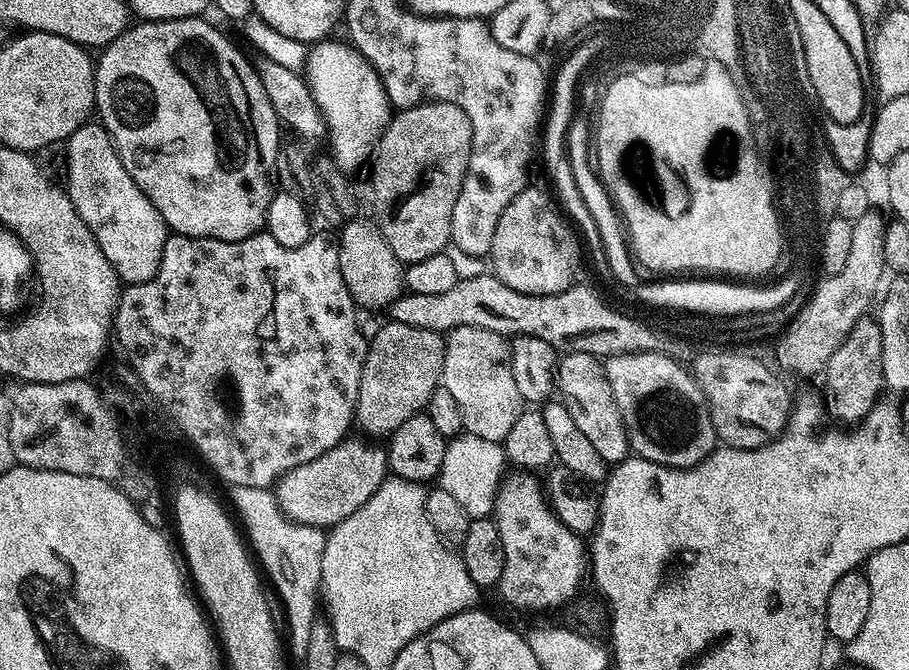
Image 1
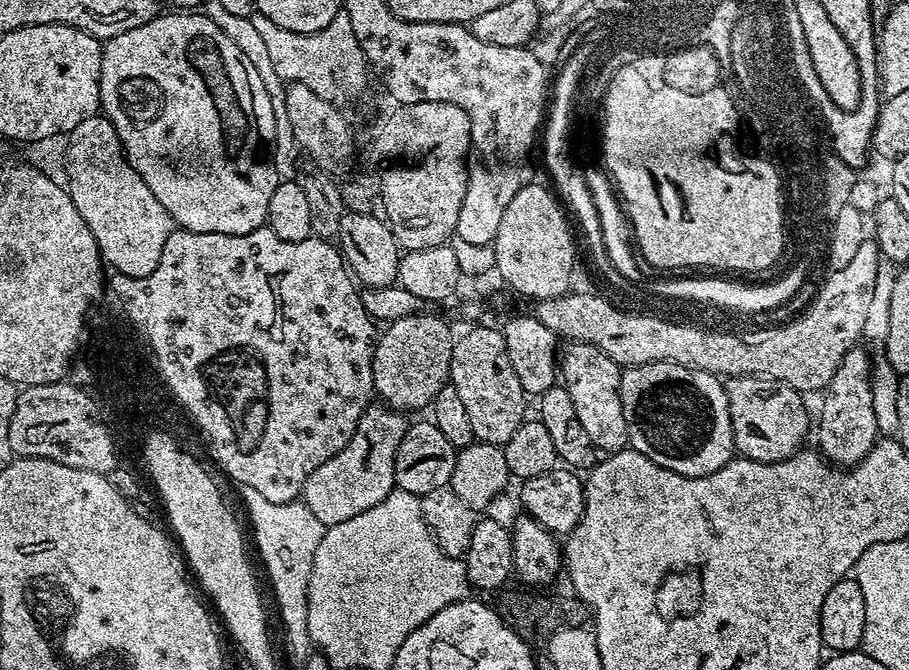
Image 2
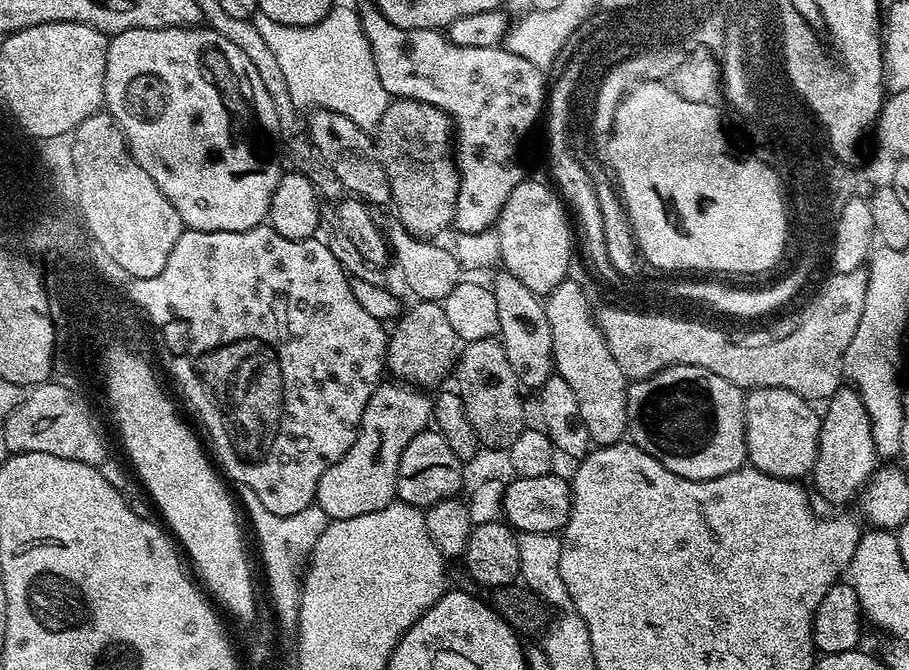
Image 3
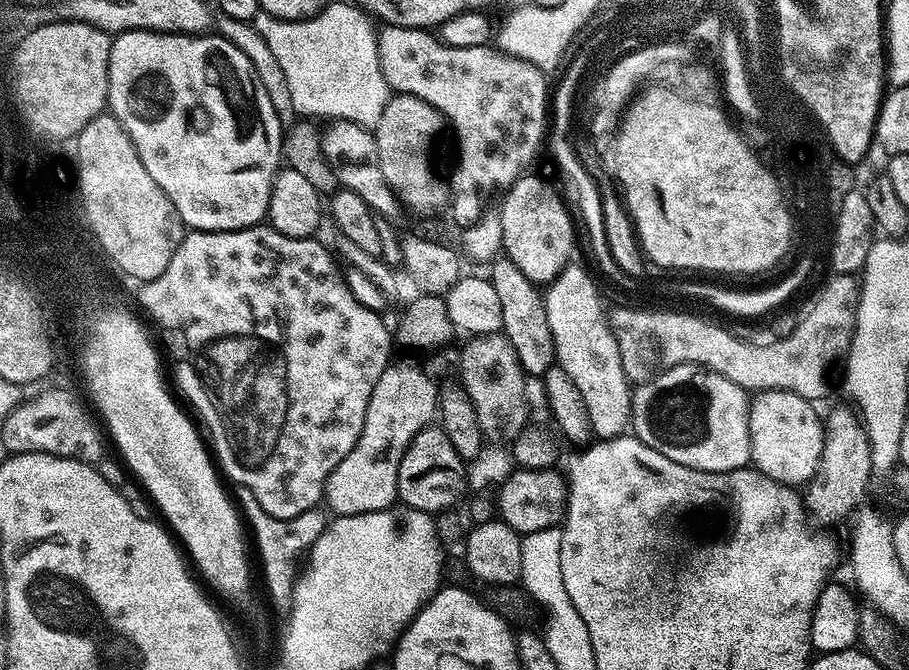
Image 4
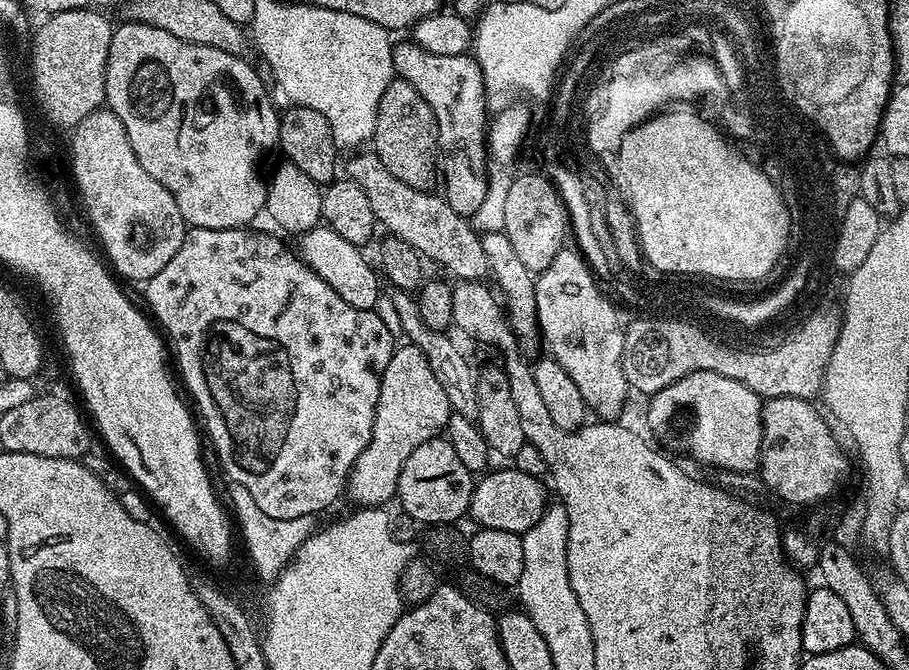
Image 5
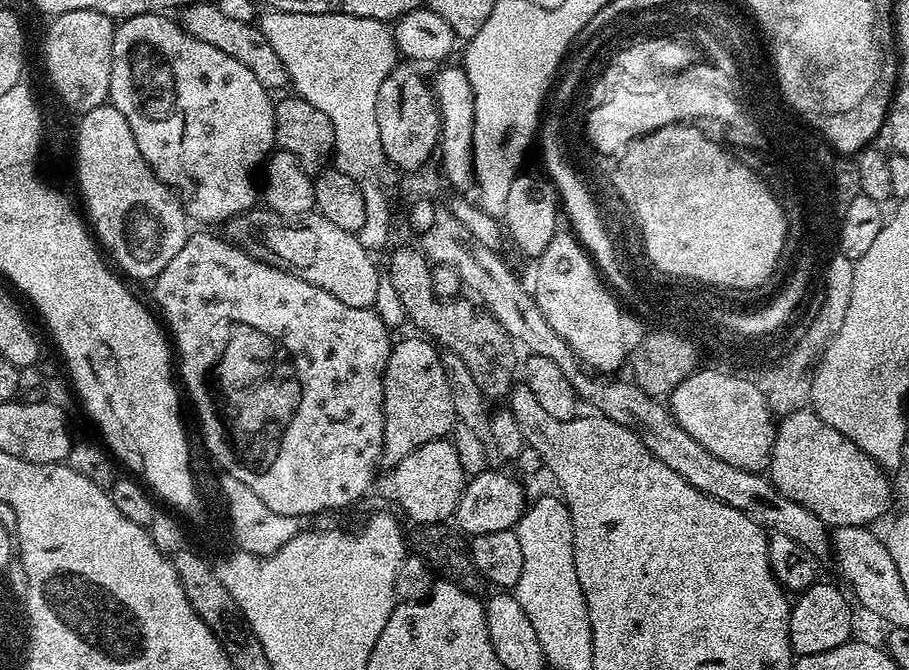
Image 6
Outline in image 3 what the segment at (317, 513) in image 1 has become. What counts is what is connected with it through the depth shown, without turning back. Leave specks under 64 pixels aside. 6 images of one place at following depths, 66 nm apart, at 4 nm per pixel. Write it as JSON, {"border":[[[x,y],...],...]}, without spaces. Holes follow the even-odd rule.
{"border":[[[381,382],[376,385],[374,394],[370,394],[370,402],[366,402],[366,410],[362,410],[360,429],[346,454],[322,474],[318,482],[315,503],[328,515],[329,521],[349,520],[358,518],[358,514],[370,514],[374,510],[382,510],[397,499],[396,475],[398,462],[402,458],[402,450],[420,432],[429,427],[432,418],[433,397],[427,391],[421,390],[407,382]]]}

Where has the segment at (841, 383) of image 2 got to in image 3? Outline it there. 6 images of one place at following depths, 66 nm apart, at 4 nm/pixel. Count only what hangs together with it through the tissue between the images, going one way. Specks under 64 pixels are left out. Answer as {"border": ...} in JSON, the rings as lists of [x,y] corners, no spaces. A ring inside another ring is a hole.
{"border":[[[842,386],[825,405],[819,430],[819,450],[812,471],[817,492],[834,504],[842,504],[863,489],[878,466],[876,443],[865,404],[853,387]]]}

